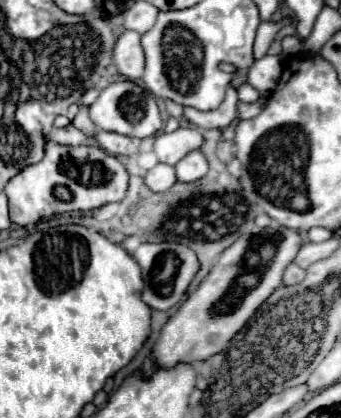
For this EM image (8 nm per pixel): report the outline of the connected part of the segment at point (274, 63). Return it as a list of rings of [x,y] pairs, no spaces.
[[[263,56],[261,60],[255,60],[247,72],[247,82],[263,96],[267,98],[281,76],[281,58],[279,56]]]

